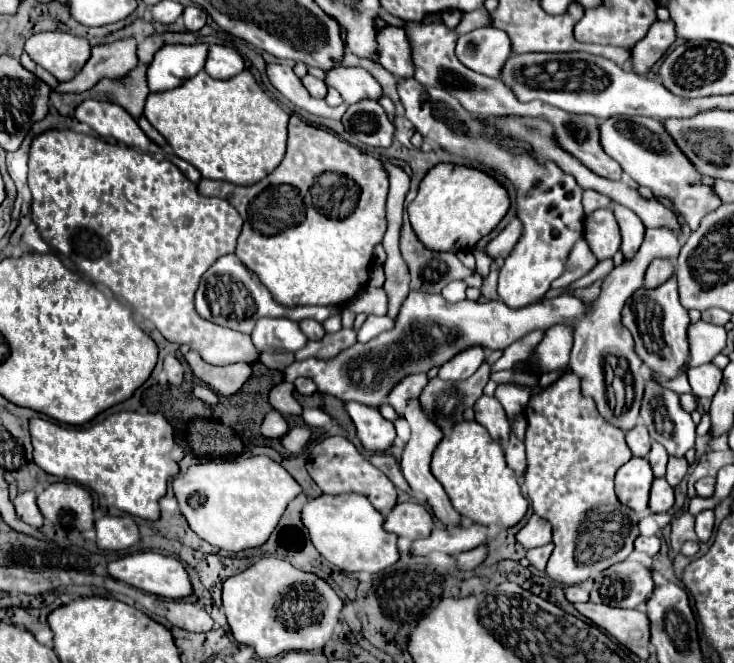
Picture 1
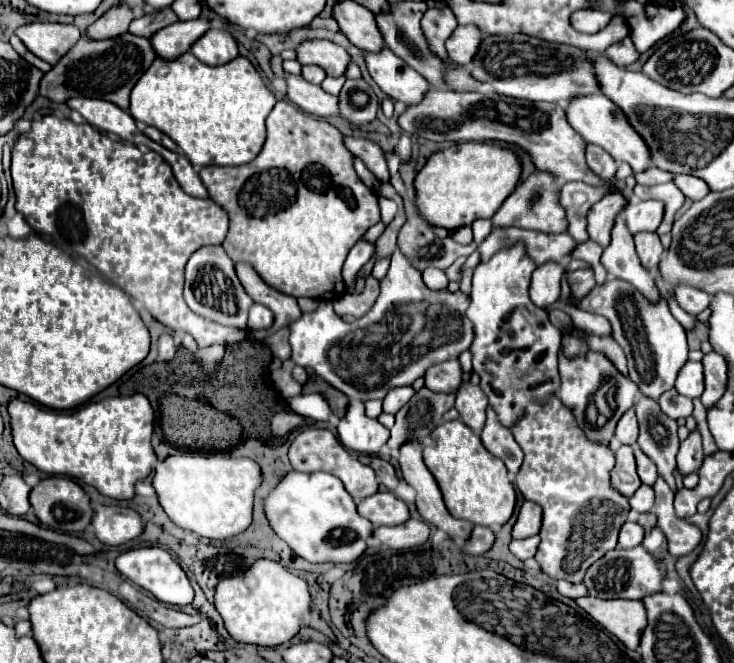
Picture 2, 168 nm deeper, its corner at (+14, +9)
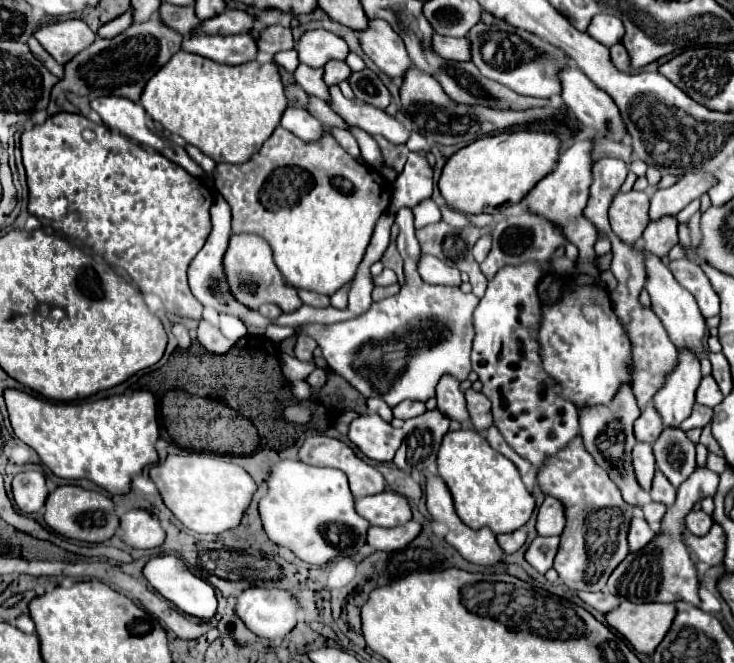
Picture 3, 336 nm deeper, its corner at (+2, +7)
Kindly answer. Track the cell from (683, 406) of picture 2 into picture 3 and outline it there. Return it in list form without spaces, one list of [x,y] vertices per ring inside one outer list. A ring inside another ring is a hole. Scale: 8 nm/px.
[[[694,404],[694,412],[690,412],[690,418],[686,418],[686,422],[682,422],[682,430],[690,430],[690,428],[704,428],[708,422],[712,420],[712,408],[706,406],[696,406]]]

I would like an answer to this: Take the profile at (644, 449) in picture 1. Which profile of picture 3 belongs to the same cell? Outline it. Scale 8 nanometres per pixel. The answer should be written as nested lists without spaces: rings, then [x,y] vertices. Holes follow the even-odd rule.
[[[650,404],[646,406],[646,410],[640,414],[640,418],[634,422],[634,436],[638,442],[648,442],[652,444],[660,432],[662,432],[664,424],[662,424],[662,418],[660,414],[656,412],[656,408]]]

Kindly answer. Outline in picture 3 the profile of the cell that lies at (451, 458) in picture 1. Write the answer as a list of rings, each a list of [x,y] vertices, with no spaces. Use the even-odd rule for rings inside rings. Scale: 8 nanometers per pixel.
[[[474,428],[446,432],[438,454],[438,474],[452,492],[456,514],[474,530],[488,526],[494,534],[506,534],[524,526],[532,516],[534,498],[526,490],[516,466],[490,448],[486,438]]]

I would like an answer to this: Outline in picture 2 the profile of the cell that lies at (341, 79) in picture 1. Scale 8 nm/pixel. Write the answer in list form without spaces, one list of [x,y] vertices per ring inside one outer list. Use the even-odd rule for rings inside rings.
[[[304,40],[296,48],[296,60],[304,64],[316,64],[326,70],[328,76],[340,76],[350,64],[348,52],[330,40]]]

